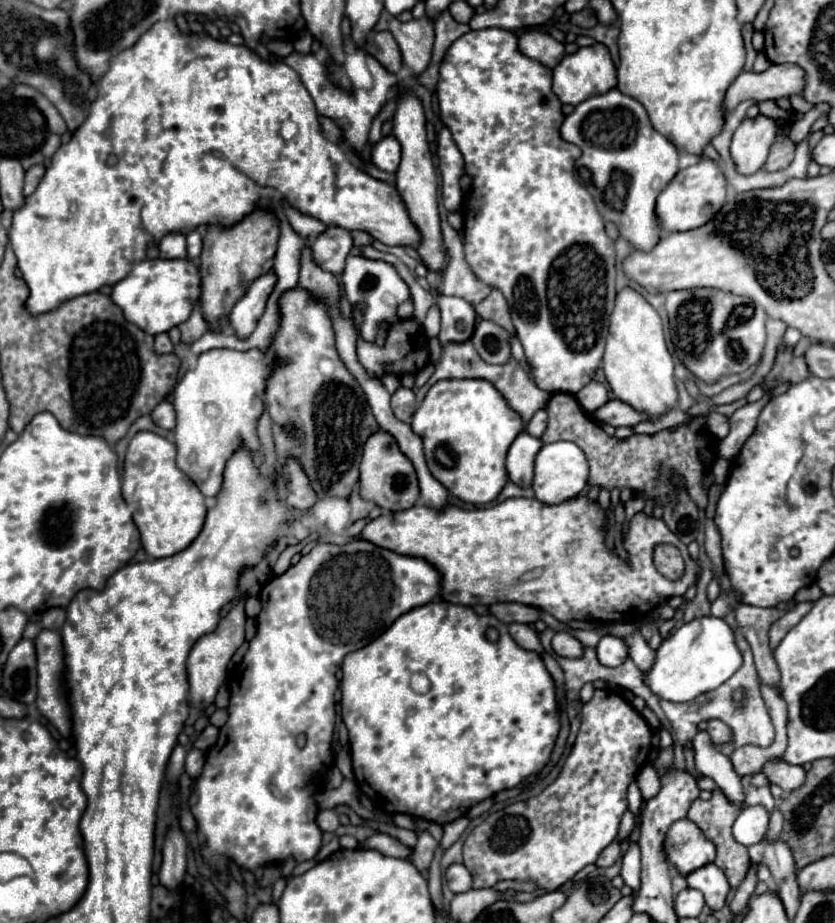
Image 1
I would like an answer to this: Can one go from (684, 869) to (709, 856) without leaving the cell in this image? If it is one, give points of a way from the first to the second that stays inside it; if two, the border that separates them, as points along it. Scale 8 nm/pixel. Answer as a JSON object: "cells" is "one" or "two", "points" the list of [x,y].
{"cells":"one","points":[[706,849]]}

